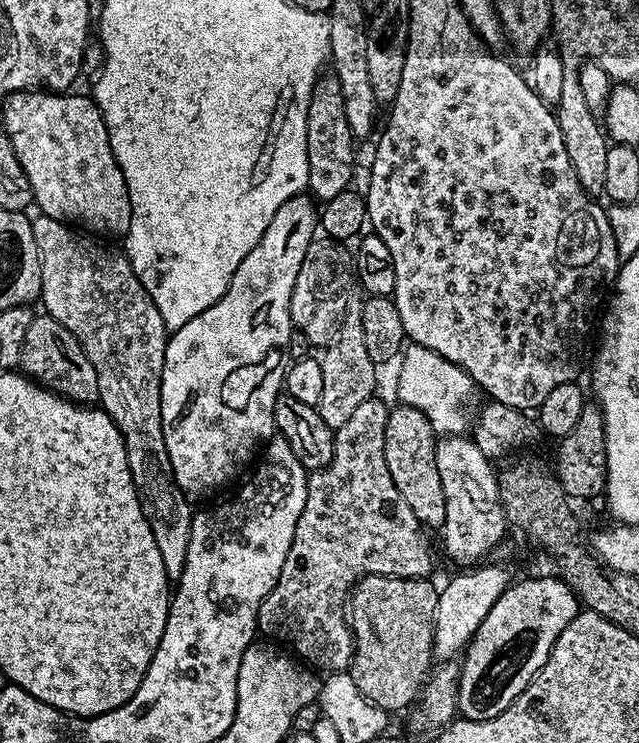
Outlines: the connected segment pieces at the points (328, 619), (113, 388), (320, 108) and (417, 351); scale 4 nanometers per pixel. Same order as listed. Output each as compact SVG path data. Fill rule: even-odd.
M373 396L353 411L349 421L335 429L332 461L325 468L308 472L306 506L302 506L298 526L294 526L290 554L286 554L282 574L278 574L278 582L270 594L266 594L256 615L259 631L263 635L265 632L269 641L291 650L305 665L324 674L348 672L351 669L354 637L346 623L345 609L343 612L340 607L343 604L345 607L352 589L363 576L423 580L433 575L432 552L424 538L425 529L418 518L414 518L414 510L406 506L406 498L398 494L398 486L394 486L394 478L387 469L385 434L389 411L389 405L386 406L378 396Z
M43 214L37 217L32 220L32 233L40 251L42 286L39 299L44 300L43 311L58 322L62 322L62 326L66 326L66 330L70 330L70 334L78 338L86 358L90 358L90 366L94 366L98 374L99 407L108 413L122 434L130 474L134 482L134 490L138 494L138 502L142 506L142 514L146 522L150 522L150 530L154 534L154 542L158 542L158 550L162 553L162 563L166 565L169 581L179 581L182 570L186 566L186 550L190 546L190 526L194 508L188 505L189 497L174 478L174 470L170 466L170 454L166 454L166 438L162 434L160 387L170 330L162 322L162 314L158 314L158 306L154 306L150 294L146 294L142 282L138 282L123 251L116 249L115 252L114 249L104 245L107 243L75 227L63 224L61 220Z
M332 72L317 77L306 112L307 178L309 193L319 203L349 189L356 139L346 120L340 82Z
M409 343L403 349L402 355L398 360L399 364L400 373L396 376L396 392L400 395L398 397L399 403L406 406L414 406L414 410L422 410L422 414L426 416L430 426L437 434L454 436L463 433L469 427L470 412L468 416L467 410L464 409L464 404L471 402L474 385L472 379L457 364L442 358L434 350L423 348L421 344L414 343Z

